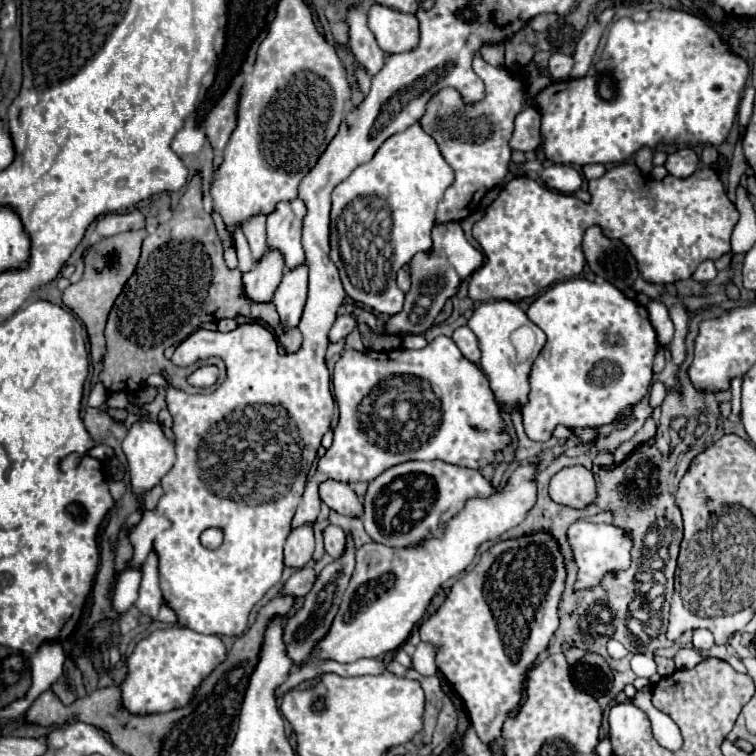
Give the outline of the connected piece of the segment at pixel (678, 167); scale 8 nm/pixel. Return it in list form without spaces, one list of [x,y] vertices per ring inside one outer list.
[[[682,148],[678,152],[672,152],[666,160],[666,170],[672,174],[672,176],[678,176],[678,178],[688,178],[696,168],[698,168],[700,160],[696,156],[696,152],[692,148]]]

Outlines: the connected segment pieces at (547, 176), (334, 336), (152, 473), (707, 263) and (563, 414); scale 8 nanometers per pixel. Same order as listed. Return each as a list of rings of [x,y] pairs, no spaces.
[[[566,164],[546,166],[542,170],[540,178],[548,188],[558,190],[558,192],[566,192],[566,194],[572,194],[582,184],[582,174],[574,166],[566,166]]]
[[[344,314],[344,316],[338,316],[332,330],[330,330],[330,342],[336,342],[340,338],[346,338],[356,326],[356,318],[352,314]]]
[[[140,418],[132,424],[122,450],[128,458],[128,466],[130,466],[130,482],[136,494],[148,492],[152,490],[156,484],[160,484],[160,478],[172,468],[174,460],[176,460],[176,452],[174,452],[174,444],[164,436],[160,422],[152,422],[146,418]]]
[[[704,260],[698,268],[696,268],[696,272],[692,274],[692,278],[696,280],[696,282],[710,282],[710,280],[714,280],[716,278],[716,268],[714,268],[714,262],[712,260]]]
[[[572,278],[550,286],[538,296],[526,316],[546,334],[546,344],[532,364],[528,382],[528,402],[522,406],[522,422],[530,440],[546,442],[558,424],[572,428],[580,426],[606,426],[622,416],[628,406],[640,404],[652,382],[652,362],[658,350],[656,330],[650,324],[648,310],[638,300],[624,296],[610,282],[588,282]]]

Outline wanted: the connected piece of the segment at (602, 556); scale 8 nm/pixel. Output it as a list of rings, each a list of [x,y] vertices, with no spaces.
[[[578,520],[568,528],[568,538],[574,550],[574,560],[578,564],[578,580],[576,588],[596,586],[606,572],[628,568],[630,564],[630,538],[628,532],[610,524],[596,524],[588,520]]]

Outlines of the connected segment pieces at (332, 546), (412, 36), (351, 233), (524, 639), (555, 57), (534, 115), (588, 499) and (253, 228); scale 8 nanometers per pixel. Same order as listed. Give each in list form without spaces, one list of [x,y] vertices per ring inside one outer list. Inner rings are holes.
[[[326,526],[324,530],[324,548],[326,548],[326,554],[330,554],[332,558],[340,558],[342,552],[344,552],[344,530],[340,526]]]
[[[374,4],[368,12],[368,26],[374,32],[378,46],[388,54],[414,50],[420,42],[418,20],[412,14]]]
[[[414,122],[408,130],[390,136],[370,162],[358,166],[336,186],[330,216],[330,258],[338,266],[350,298],[378,314],[394,316],[402,310],[404,292],[396,286],[396,272],[416,252],[430,250],[436,204],[448,184],[452,184],[452,168],[444,162],[436,140],[422,130],[420,122]]]
[[[536,530],[520,538],[500,540],[480,556],[480,562],[472,570],[454,582],[440,610],[420,626],[420,638],[436,646],[436,664],[464,700],[470,724],[484,744],[500,738],[500,728],[506,716],[522,700],[522,678],[526,670],[548,648],[552,634],[560,626],[558,608],[564,582],[564,556],[556,538],[548,530]]]
[[[560,52],[552,54],[550,64],[548,64],[552,80],[568,80],[572,66],[574,66],[572,56],[566,56],[566,54],[560,54]]]
[[[524,108],[514,120],[514,134],[510,138],[510,148],[520,152],[536,150],[540,142],[540,114],[534,108]]]
[[[570,466],[560,470],[550,480],[550,498],[570,508],[588,508],[596,502],[594,474],[584,466]]]
[[[256,214],[256,218],[248,218],[248,222],[244,222],[242,230],[250,242],[254,260],[258,260],[266,250],[266,216]]]

